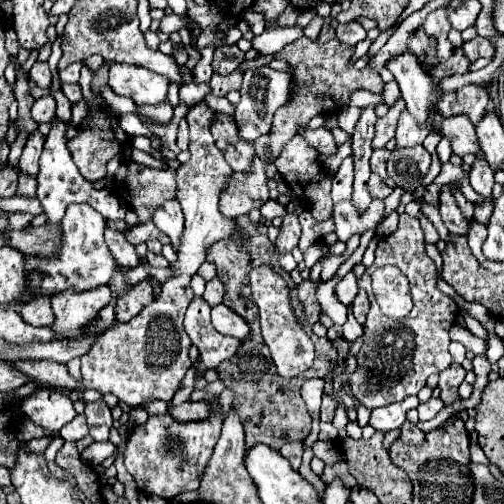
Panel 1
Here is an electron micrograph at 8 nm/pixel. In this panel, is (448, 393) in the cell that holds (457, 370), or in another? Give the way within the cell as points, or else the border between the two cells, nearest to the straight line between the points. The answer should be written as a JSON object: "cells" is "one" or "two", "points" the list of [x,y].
{"cells":"one","points":[[443,379]]}

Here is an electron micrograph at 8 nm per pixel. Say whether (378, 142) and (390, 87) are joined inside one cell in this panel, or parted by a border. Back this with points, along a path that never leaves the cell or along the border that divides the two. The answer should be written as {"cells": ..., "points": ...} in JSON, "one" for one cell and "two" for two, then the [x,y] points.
{"cells":"two","points":[[388,108],[391,108],[391,106],[393,106],[402,97]]}

